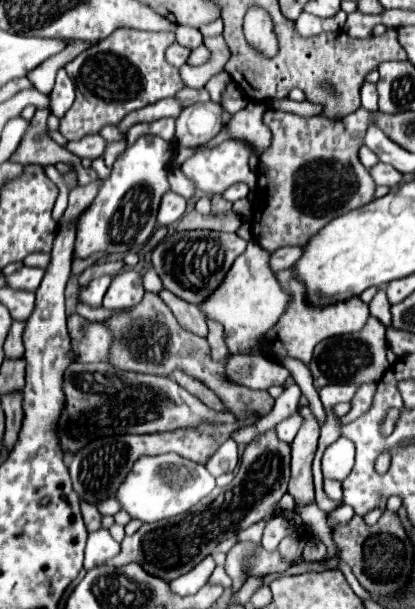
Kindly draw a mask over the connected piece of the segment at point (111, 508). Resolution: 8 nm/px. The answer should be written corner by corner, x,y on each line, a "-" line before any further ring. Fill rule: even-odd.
106,498
106,500
96,502
96,508
98,508
100,514
110,514
110,516
114,516
114,514
120,510
120,506
116,504
114,498

